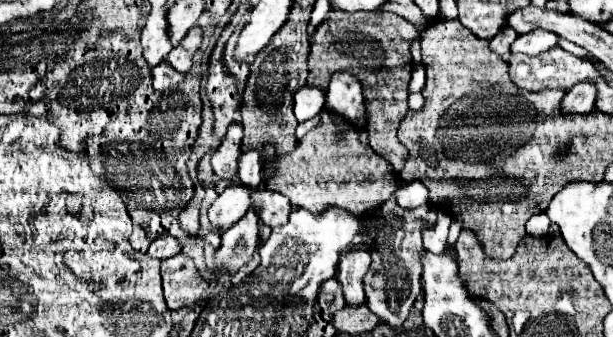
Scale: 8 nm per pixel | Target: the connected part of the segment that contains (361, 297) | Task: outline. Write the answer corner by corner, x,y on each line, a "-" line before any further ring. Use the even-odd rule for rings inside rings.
364,250
342,254
342,262
338,264
338,280
344,290
346,304
350,308
360,308
366,304
364,292
364,274
370,266
370,254

